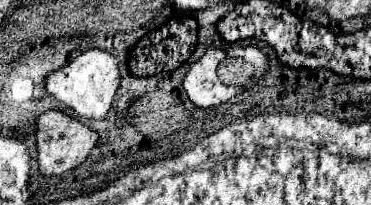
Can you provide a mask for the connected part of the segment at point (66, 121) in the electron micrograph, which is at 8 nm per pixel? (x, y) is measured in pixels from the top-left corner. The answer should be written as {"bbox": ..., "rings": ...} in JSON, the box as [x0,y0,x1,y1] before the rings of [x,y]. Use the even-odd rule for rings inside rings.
{"bbox":[37,110,99,176],"rings":[[[49,110],[37,120],[37,150],[39,150],[39,170],[43,176],[57,176],[76,168],[97,146],[99,134],[85,126],[81,120],[67,116],[61,110]]]}

